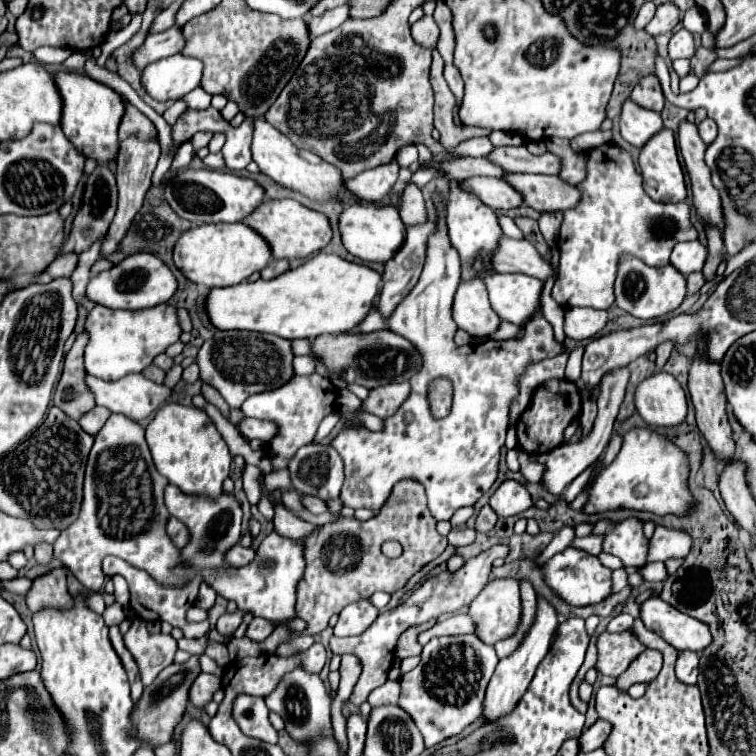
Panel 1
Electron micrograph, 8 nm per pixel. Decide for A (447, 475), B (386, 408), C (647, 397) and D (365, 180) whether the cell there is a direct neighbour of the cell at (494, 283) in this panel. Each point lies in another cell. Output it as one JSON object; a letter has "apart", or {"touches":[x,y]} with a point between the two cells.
{"A":{"touches":[531,317]},"B":"apart","C":"apart","D":"apart"}

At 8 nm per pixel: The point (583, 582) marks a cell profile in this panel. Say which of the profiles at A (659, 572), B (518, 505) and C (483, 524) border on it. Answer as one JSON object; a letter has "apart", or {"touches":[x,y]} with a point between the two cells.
{"A":"apart","B":"apart","C":"apart"}

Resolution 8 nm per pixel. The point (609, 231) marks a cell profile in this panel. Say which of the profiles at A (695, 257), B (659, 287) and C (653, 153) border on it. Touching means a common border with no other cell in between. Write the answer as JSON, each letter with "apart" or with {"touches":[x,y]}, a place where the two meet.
{"A":{"touches":[676,244]},"B":{"touches":[636,257]},"C":{"touches":[651,197]}}

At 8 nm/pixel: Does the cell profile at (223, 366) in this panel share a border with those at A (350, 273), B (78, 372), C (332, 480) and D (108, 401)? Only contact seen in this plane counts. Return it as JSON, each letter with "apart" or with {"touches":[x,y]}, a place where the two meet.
{"A":{"touches":[256,332]},"B":"apart","C":"apart","D":"apart"}

